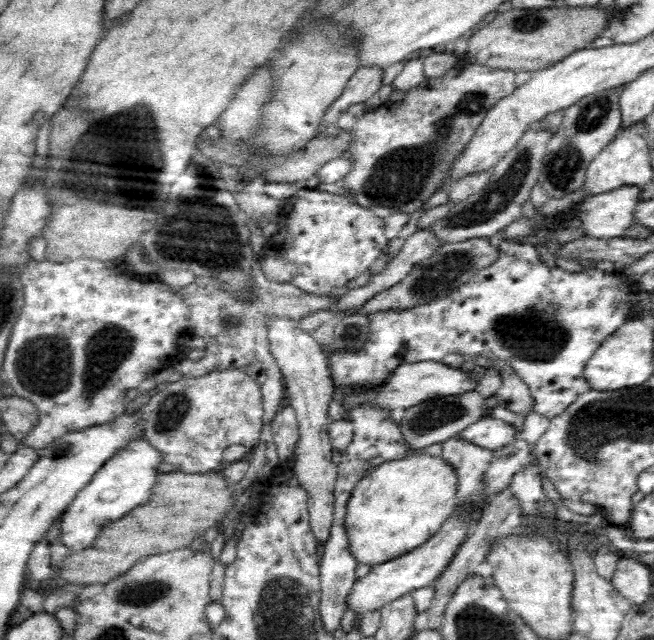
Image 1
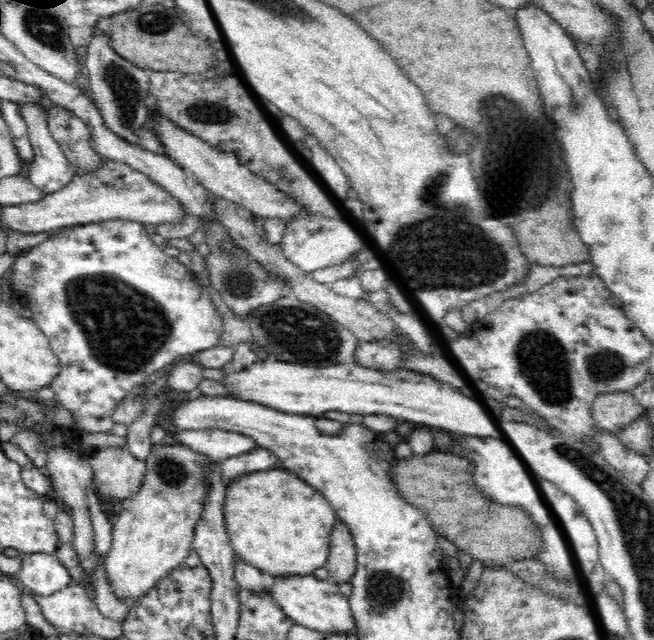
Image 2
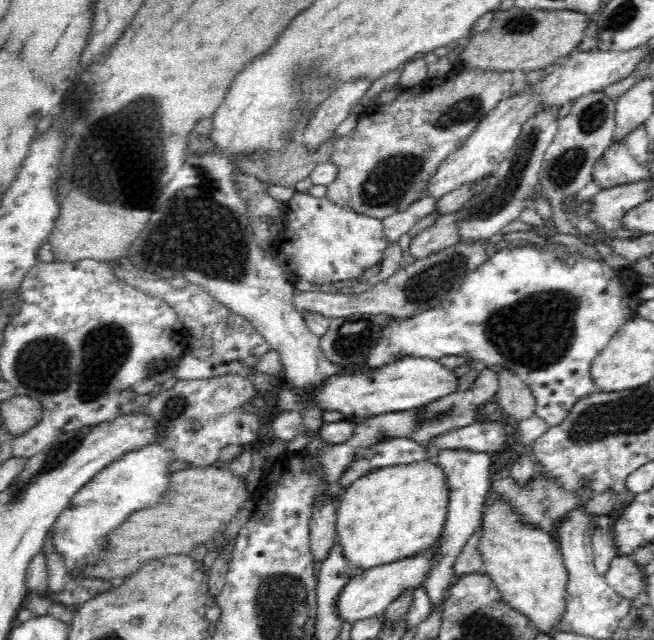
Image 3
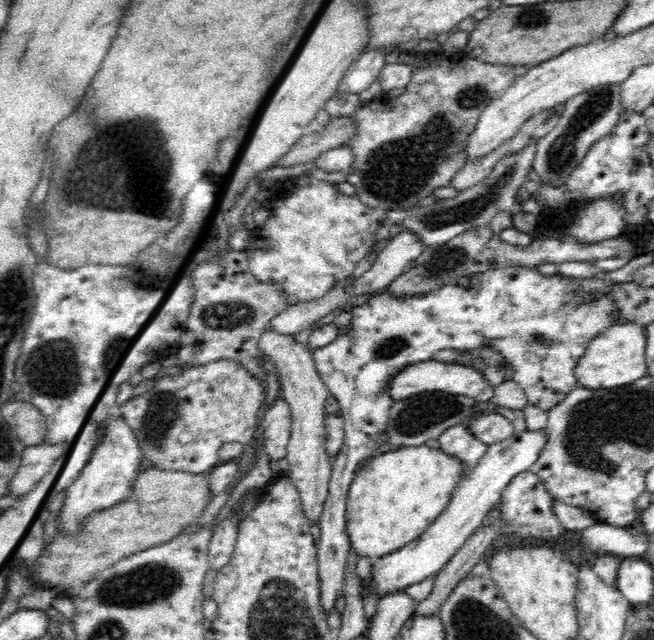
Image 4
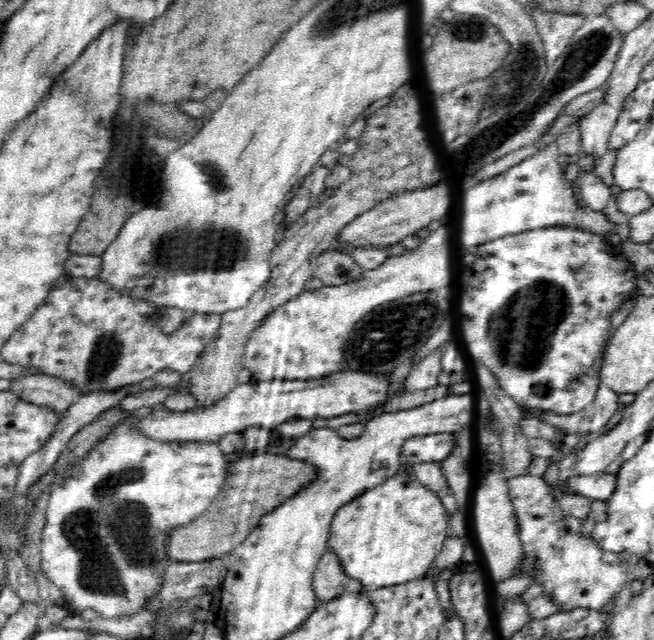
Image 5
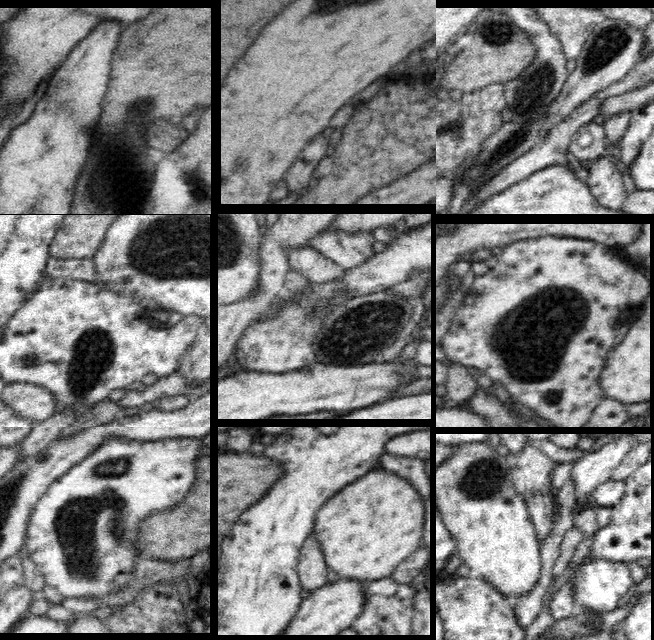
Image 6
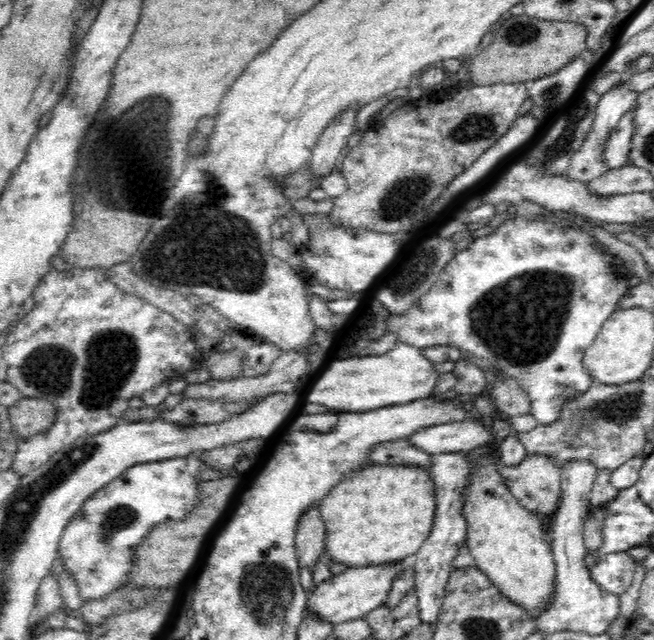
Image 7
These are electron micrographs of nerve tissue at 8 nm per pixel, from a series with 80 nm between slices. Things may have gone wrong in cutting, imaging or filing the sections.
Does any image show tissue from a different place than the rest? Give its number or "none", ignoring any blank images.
none

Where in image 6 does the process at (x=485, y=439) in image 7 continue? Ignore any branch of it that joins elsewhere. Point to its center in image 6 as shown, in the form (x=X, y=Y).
(x=423, y=445)

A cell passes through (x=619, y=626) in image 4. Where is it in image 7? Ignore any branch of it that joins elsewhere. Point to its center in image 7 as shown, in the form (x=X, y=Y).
(x=580, y=605)

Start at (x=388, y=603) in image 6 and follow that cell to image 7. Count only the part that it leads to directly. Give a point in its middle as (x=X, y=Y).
(x=388, y=623)

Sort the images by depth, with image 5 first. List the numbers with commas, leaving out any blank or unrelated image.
5, 6, 2, 7, 3, 1, 4

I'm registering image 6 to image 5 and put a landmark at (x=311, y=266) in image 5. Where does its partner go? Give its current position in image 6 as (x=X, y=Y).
(x=292, y=261)

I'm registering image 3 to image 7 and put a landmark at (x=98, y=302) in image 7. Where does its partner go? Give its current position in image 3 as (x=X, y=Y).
(x=89, y=296)

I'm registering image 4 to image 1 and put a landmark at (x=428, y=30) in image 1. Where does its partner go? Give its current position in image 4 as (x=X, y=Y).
(x=420, y=25)

